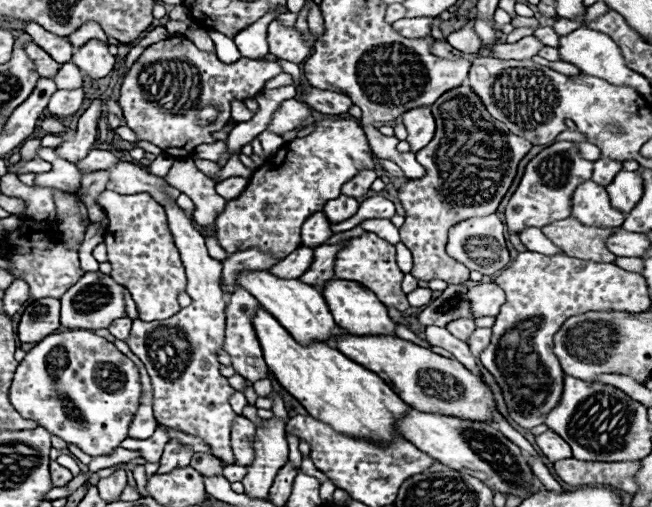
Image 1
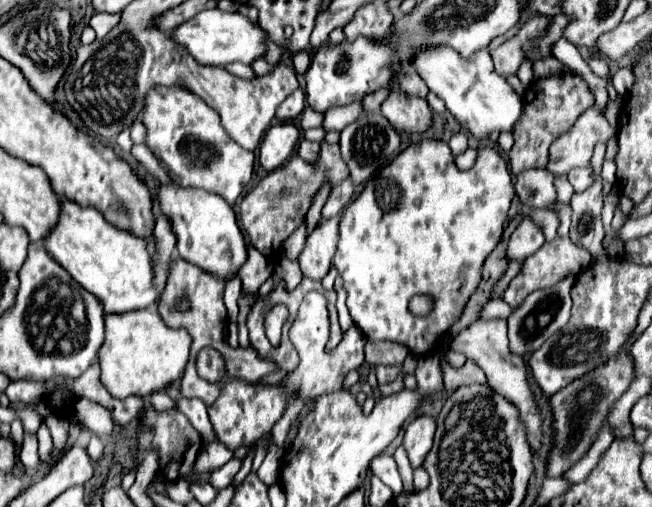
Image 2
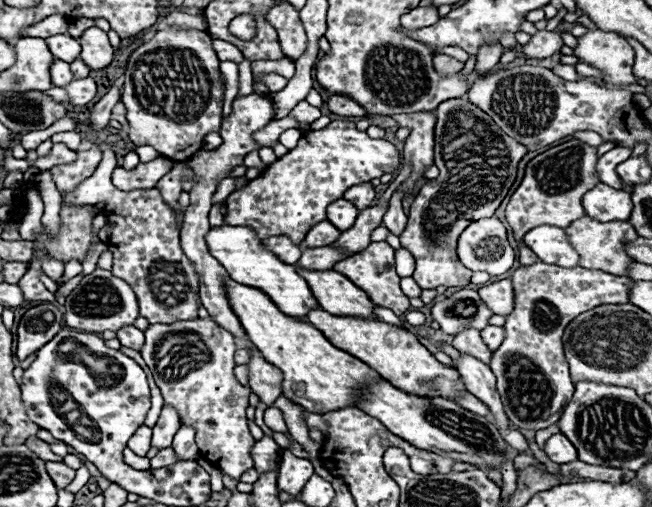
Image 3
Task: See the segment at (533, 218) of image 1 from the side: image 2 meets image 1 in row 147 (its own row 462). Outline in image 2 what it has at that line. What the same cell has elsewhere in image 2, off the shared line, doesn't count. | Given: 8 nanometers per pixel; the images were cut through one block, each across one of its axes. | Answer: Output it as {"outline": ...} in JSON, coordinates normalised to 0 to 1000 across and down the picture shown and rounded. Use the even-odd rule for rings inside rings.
{"outline":[[[957,686],[939,706],[933,710],[926,722],[890,742],[887,750],[874,753],[865,769],[853,773],[844,785],[844,797],[850,805],[850,868],[853,880],[844,892],[840,903],[840,939],[862,939],[862,931],[868,931],[874,919],[880,919],[896,892],[902,888],[908,864],[914,860],[920,836],[926,832],[936,801],[954,781],[954,773],[966,761],[966,753],[975,742],[975,726],[972,726],[972,710],[966,702],[957,698]]]}

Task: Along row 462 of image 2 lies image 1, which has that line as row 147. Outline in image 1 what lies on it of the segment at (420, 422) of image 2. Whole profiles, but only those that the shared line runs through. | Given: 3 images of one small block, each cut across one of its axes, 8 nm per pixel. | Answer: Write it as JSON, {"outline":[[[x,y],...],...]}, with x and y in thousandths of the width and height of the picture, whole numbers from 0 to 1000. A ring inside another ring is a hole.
{"outline":[[[647,209],[644,217],[626,217],[626,225],[617,225],[617,241],[626,256],[623,280],[629,284],[632,300],[641,300],[663,276],[666,233],[656,209]]]}

